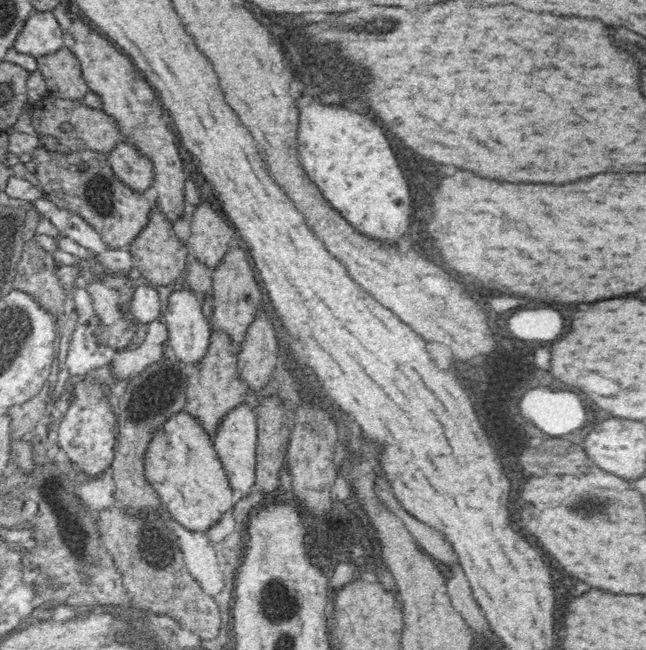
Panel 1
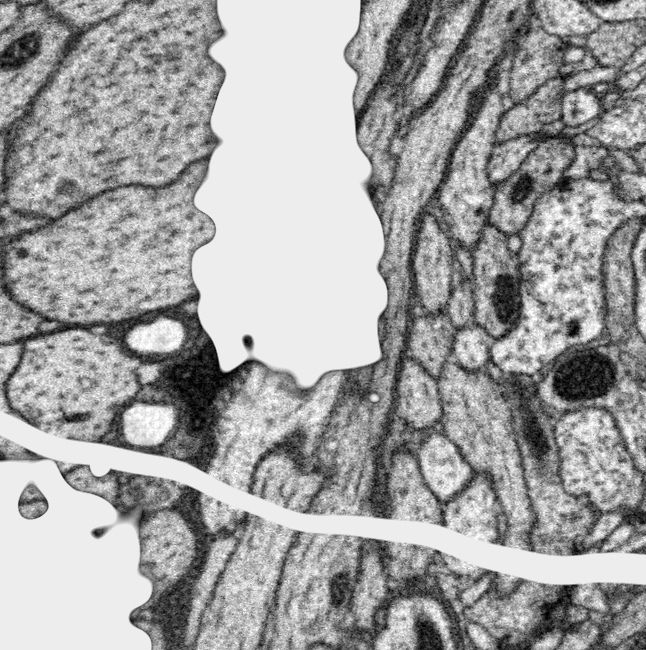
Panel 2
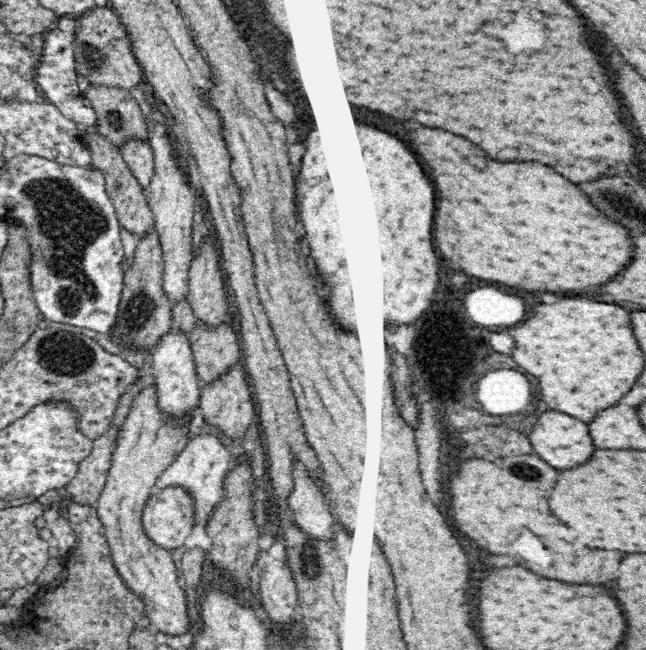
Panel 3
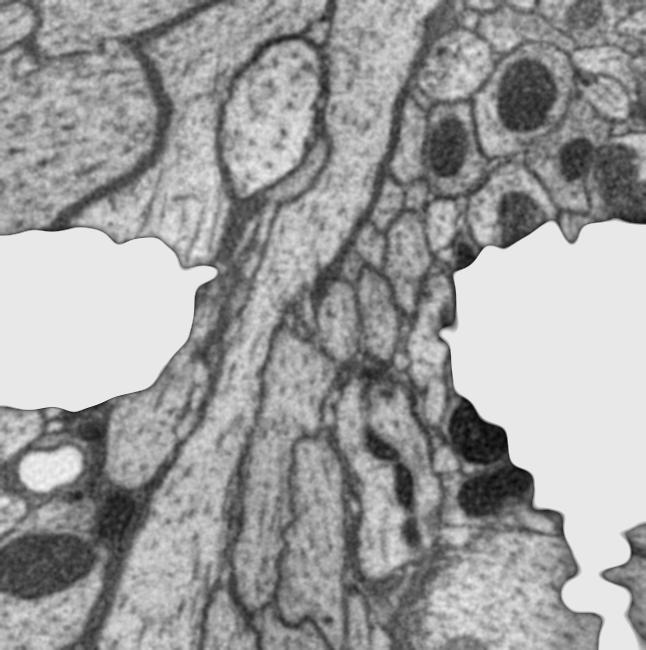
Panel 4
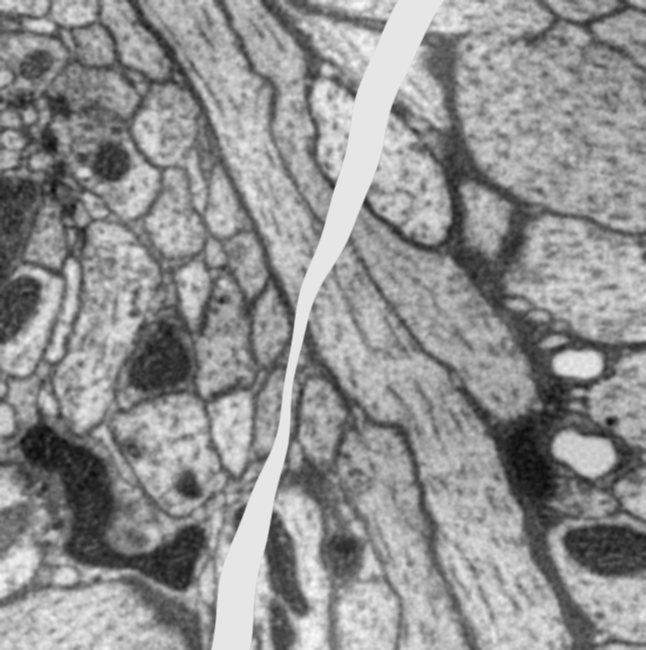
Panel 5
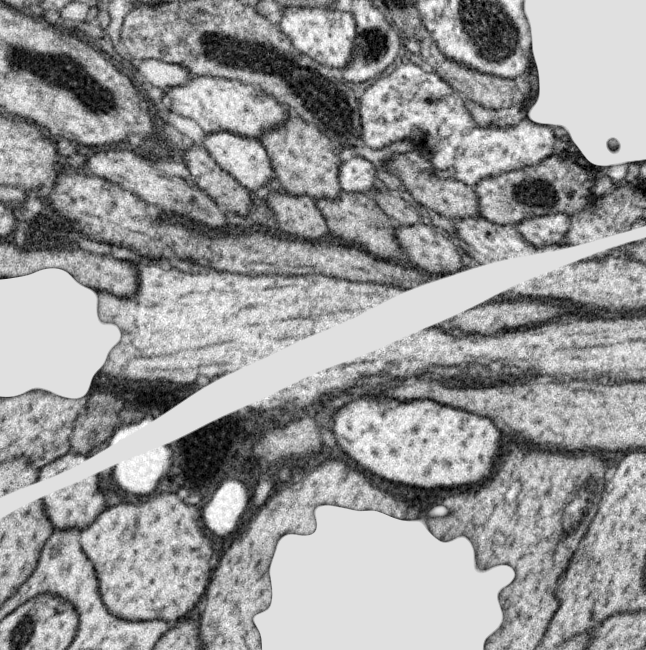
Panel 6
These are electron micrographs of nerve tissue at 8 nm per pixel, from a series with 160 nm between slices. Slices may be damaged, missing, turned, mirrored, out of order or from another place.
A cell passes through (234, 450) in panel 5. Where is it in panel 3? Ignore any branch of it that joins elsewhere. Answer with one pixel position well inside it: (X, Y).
(201, 467)

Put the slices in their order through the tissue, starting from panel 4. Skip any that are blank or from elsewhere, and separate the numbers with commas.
4, 5, 1, 6, 2, 3

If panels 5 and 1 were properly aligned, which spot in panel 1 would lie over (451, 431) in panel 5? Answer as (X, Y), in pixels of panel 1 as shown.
(441, 406)

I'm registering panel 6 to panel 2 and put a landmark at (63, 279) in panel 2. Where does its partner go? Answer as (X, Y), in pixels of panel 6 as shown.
(259, 605)

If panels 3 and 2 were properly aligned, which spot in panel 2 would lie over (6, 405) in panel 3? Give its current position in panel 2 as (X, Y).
(639, 430)

